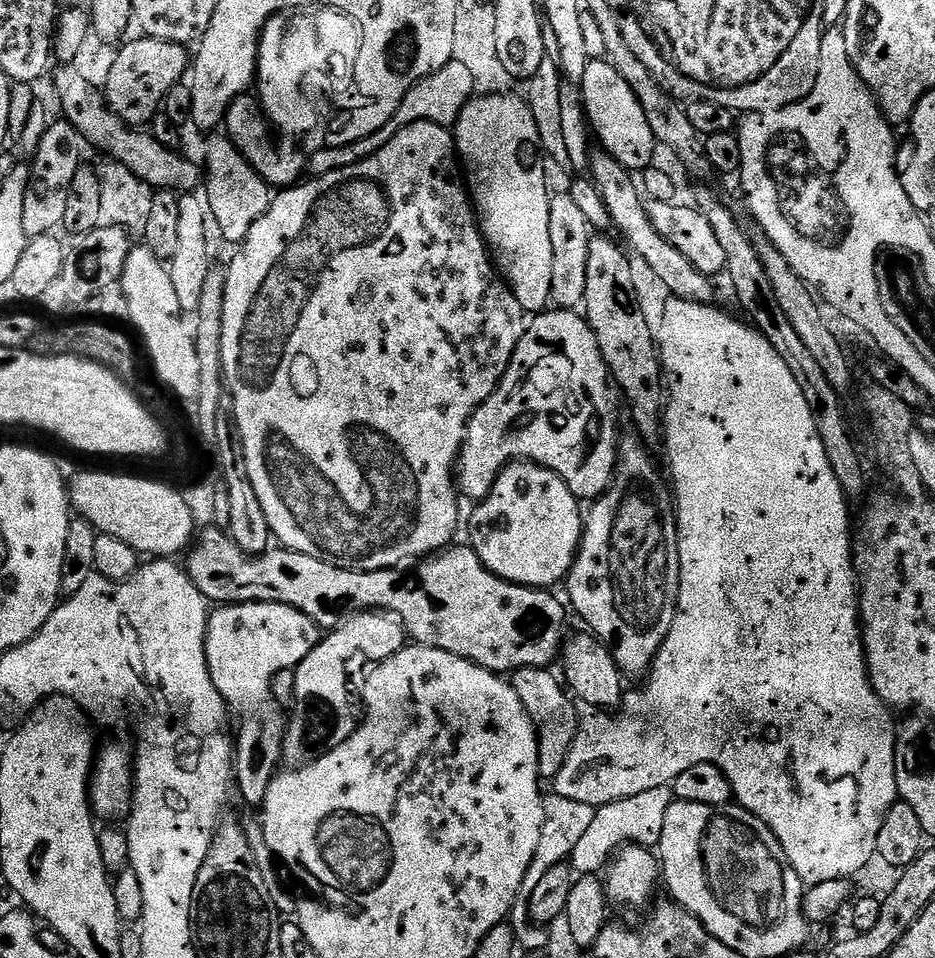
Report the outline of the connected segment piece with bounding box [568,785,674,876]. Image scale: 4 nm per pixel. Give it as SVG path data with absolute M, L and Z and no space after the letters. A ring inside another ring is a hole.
M664 785L656 787L654 791L635 795L629 800L611 802L597 809L587 831L579 838L574 850L571 851L568 859L569 867L580 876L595 875L607 865L610 857L621 846L652 848L659 845L666 810L673 800L671 787Z

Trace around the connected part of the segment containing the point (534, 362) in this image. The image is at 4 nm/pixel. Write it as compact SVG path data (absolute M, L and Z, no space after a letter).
M545 310L527 325L516 344L508 366L500 374L496 389L486 402L468 419L468 428L456 455L454 484L459 495L471 502L479 502L487 496L496 480L498 469L513 458L520 462L539 464L549 468L581 501L591 502L604 492L612 480L618 463L616 444L608 432L600 432L600 420L596 417L596 404L588 393L588 371L592 364L601 363L596 339L587 323L572 310Z

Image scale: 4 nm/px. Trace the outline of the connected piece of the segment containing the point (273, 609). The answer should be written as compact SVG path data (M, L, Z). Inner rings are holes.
M229 604L220 606L209 615L206 631L203 633L204 656L208 659L210 682L226 706L230 720L233 741L233 783L243 800L253 808L264 803L266 790L277 771L283 753L283 723L276 716L268 698L268 686L272 676L276 676L288 663L303 658L317 643L317 625L301 612L285 604Z

